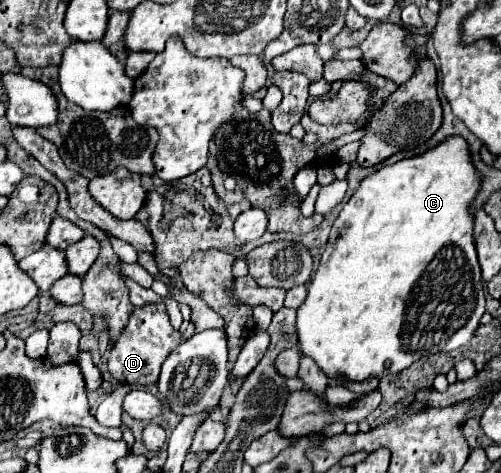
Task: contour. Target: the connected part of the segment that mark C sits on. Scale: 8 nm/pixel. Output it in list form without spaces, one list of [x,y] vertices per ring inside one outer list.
[[[452,136],[452,138],[444,140],[442,144],[438,144],[436,148],[428,150],[422,156],[406,158],[406,160],[400,160],[392,166],[384,166],[376,174],[362,180],[358,192],[348,200],[348,204],[342,208],[340,216],[334,220],[328,246],[322,254],[318,270],[314,272],[314,278],[310,280],[306,300],[298,308],[298,316],[296,316],[296,332],[298,332],[300,352],[304,356],[312,358],[328,378],[334,378],[336,382],[362,382],[370,376],[382,378],[388,374],[398,374],[404,368],[408,368],[410,364],[414,364],[416,360],[420,360],[422,356],[458,350],[474,338],[474,332],[476,332],[480,318],[484,314],[484,290],[482,290],[476,248],[474,248],[474,240],[472,240],[472,224],[474,224],[472,220],[474,218],[470,214],[470,204],[472,204],[478,188],[480,188],[480,176],[470,160],[468,144],[460,136]]]

